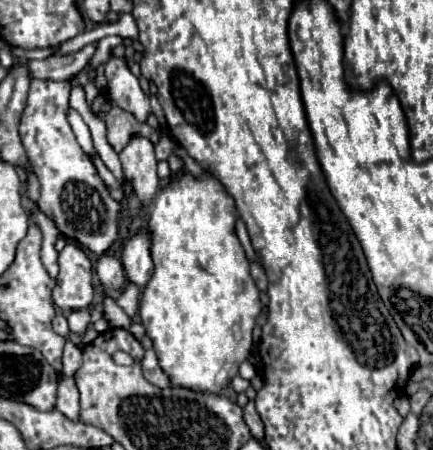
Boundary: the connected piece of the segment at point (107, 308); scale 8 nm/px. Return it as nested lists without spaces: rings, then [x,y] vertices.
[[[106,297],[104,299],[104,317],[114,325],[114,327],[122,327],[128,329],[130,327],[130,317],[116,305],[114,299]]]

